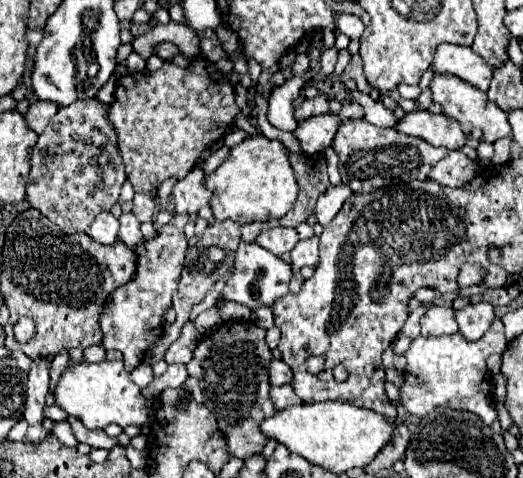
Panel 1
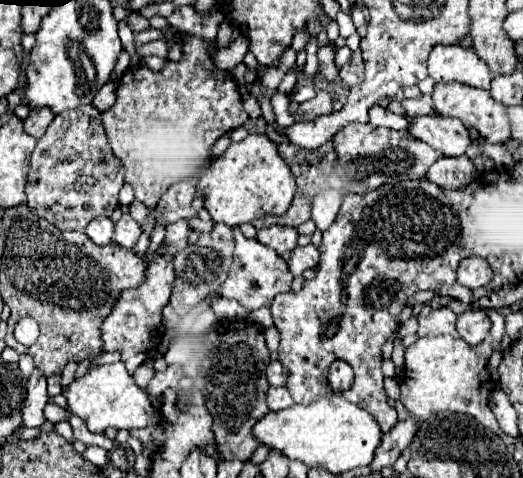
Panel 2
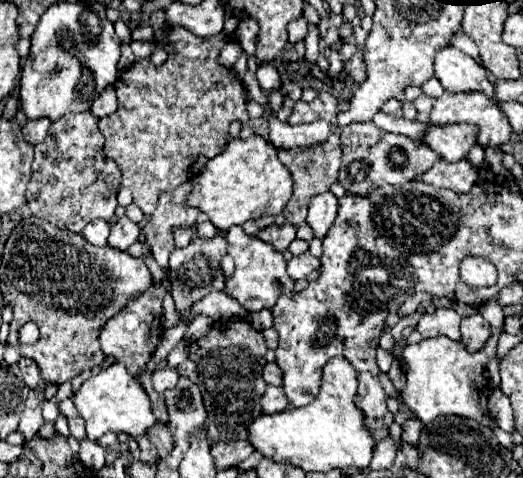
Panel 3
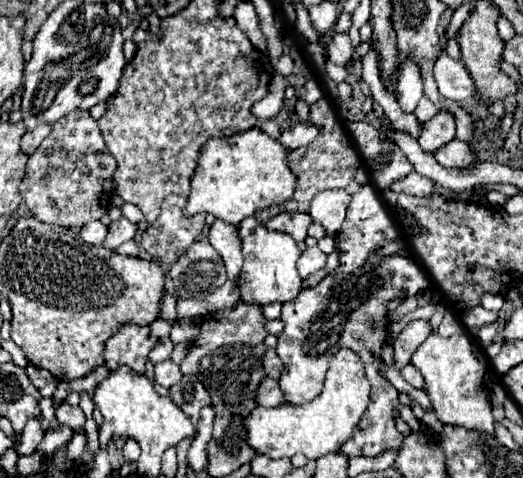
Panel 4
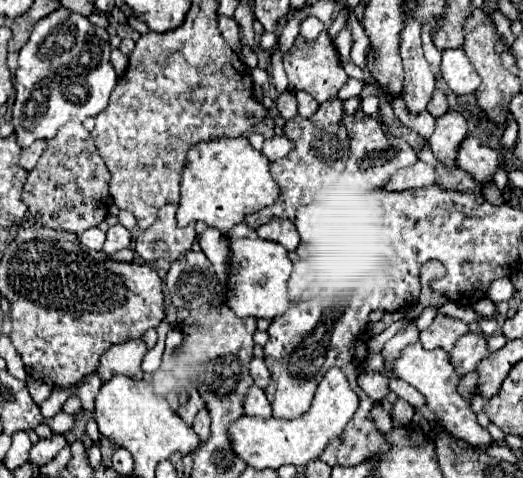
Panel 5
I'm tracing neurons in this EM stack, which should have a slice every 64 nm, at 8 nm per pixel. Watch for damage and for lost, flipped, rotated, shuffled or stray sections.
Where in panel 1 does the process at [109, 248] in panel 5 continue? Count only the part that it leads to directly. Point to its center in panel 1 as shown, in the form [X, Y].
[130, 233]

